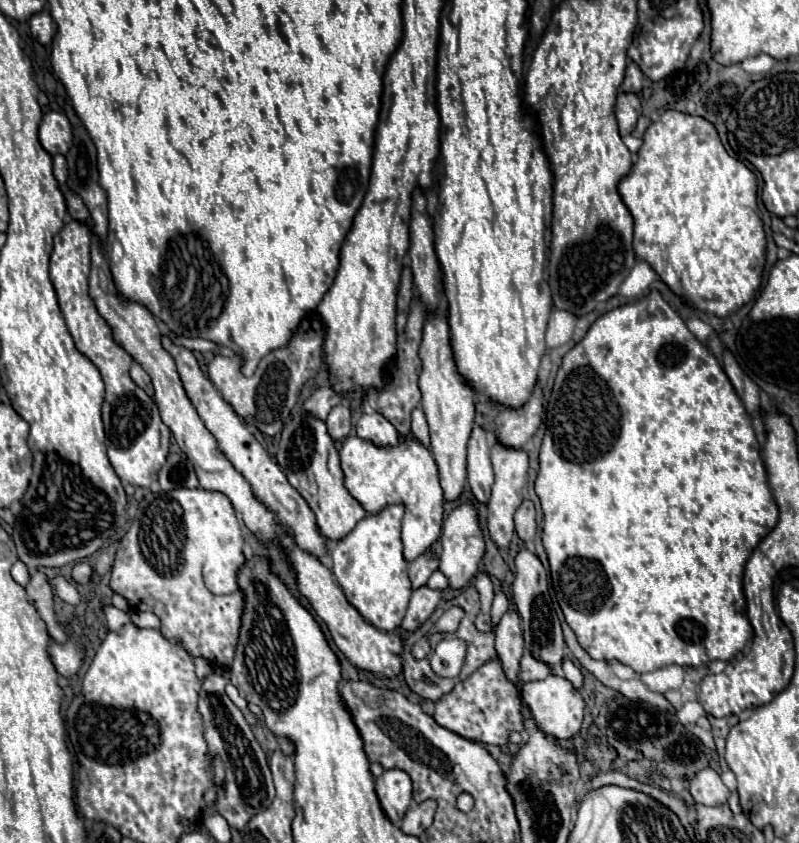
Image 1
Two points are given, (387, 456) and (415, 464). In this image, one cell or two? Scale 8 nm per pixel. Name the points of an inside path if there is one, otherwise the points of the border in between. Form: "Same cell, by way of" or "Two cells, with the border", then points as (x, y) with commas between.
Same cell, by way of (401, 459)

